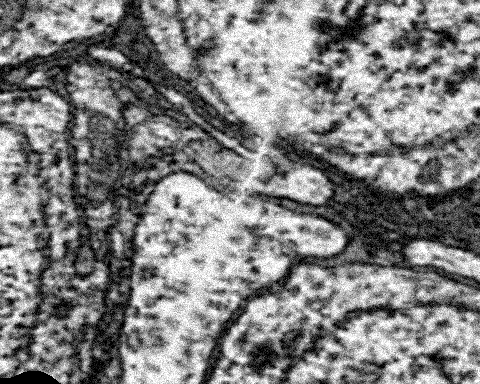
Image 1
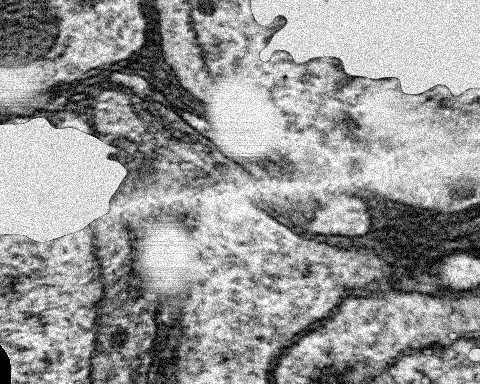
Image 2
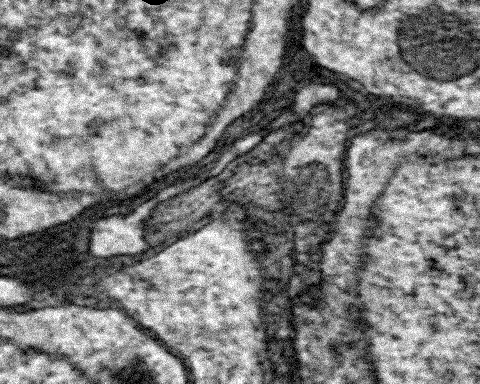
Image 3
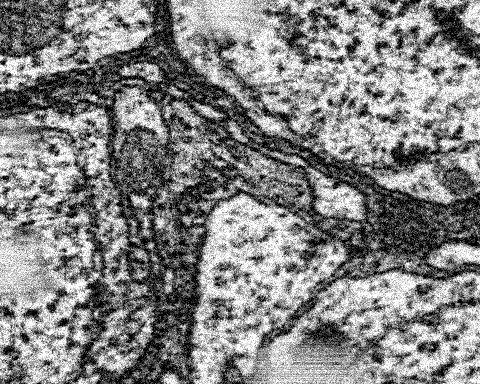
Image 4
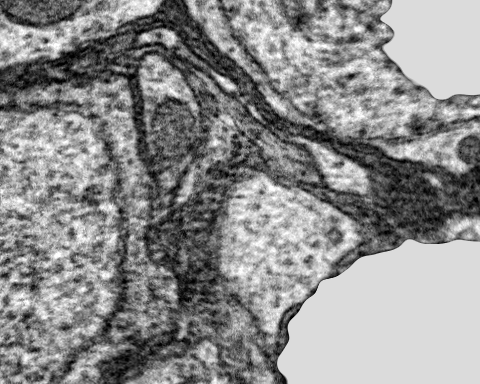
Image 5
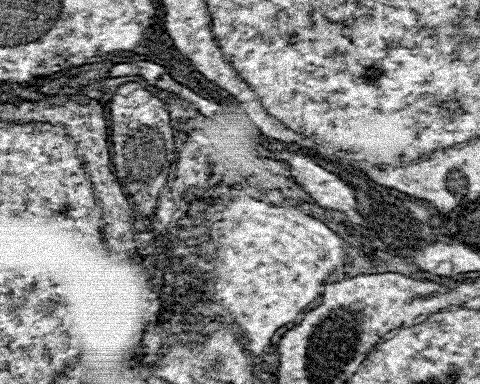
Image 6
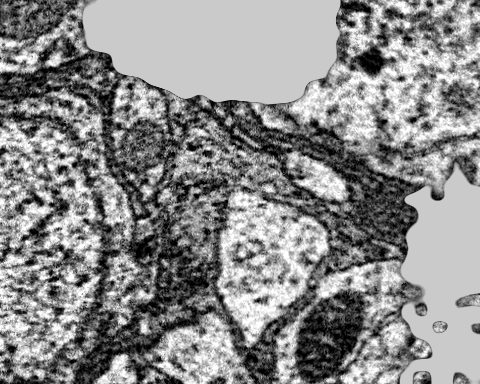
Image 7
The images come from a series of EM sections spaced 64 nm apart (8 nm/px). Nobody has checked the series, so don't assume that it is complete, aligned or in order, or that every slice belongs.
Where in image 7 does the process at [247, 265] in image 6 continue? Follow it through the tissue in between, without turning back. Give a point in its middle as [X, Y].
[267, 251]

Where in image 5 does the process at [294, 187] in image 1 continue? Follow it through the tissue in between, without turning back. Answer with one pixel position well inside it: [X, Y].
[342, 173]

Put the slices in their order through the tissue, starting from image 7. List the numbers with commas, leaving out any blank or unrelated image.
7, 6, 5, 4, 3, 2, 1

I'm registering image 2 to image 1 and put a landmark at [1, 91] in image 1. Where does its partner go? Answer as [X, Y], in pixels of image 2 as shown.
[22, 117]

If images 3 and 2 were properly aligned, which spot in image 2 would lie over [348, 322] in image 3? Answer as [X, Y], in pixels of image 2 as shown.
[112, 313]

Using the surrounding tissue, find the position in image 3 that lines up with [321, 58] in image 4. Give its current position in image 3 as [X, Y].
[135, 78]

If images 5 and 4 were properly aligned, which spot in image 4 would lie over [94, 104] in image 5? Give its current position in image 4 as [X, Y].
[76, 129]

